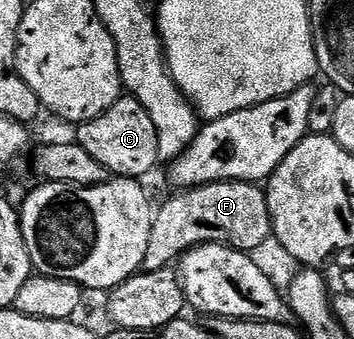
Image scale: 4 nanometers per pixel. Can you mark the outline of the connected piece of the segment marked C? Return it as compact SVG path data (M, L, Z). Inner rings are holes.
M133 96L119 97L109 111L97 115L97 119L82 122L78 129L77 143L115 177L143 179L146 173L154 171L155 165L160 164L157 127L153 127L149 111L145 111L145 107L141 107L139 100Z

